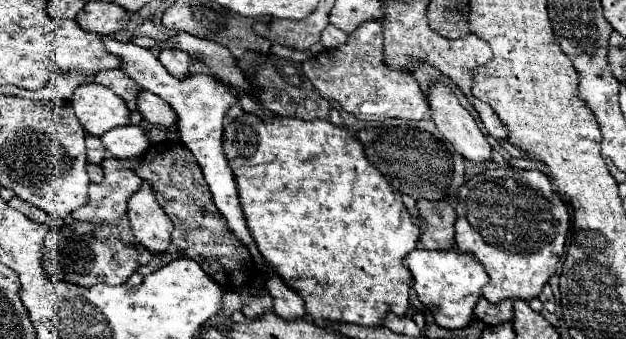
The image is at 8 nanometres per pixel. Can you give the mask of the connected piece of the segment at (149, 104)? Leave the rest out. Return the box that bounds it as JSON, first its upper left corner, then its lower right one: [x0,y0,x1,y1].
[137,91,177,131]

